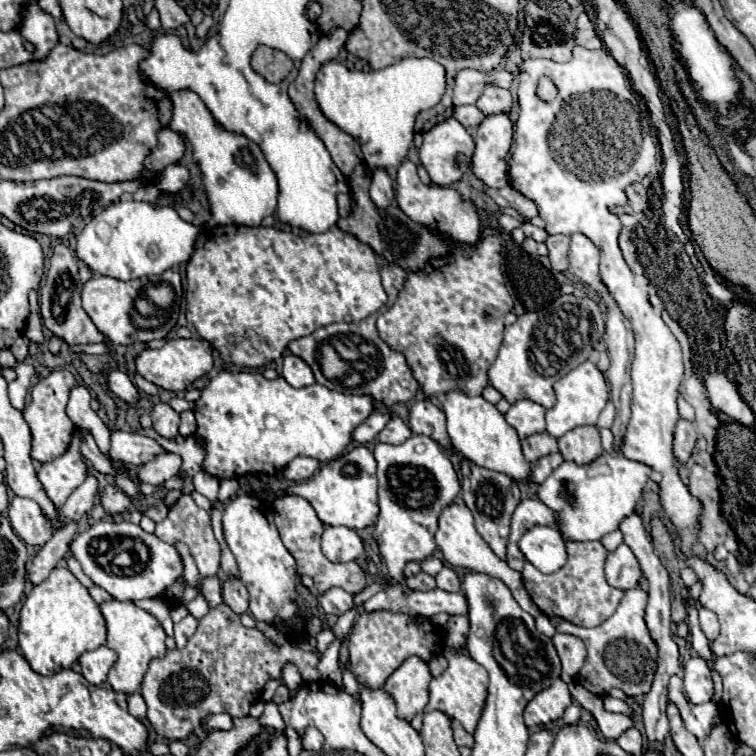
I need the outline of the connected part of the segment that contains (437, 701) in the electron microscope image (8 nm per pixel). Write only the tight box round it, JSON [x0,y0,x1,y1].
[426,648,488,734]

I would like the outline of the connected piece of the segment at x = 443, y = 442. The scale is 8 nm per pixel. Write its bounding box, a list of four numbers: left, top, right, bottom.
[408,398,452,452]

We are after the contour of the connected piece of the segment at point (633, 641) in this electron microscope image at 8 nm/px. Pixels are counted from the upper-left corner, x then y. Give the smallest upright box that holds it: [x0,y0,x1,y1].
[556,586,656,698]

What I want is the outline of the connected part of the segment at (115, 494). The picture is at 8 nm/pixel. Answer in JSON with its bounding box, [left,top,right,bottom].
[102,486,130,516]

